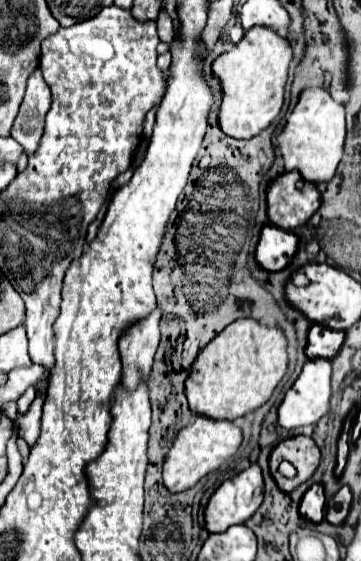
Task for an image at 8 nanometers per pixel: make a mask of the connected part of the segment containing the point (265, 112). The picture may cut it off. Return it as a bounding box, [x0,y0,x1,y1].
[212,27,292,139]

